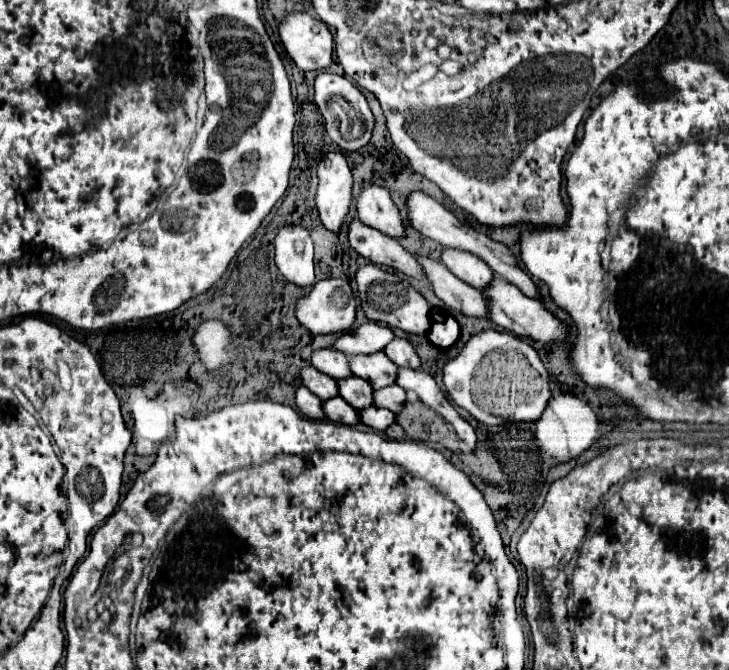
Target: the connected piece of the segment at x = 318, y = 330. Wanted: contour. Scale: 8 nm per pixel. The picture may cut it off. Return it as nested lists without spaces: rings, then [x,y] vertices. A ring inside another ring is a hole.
[[[344,279],[318,281],[312,287],[312,291],[298,301],[296,317],[314,335],[328,335],[328,333],[344,333],[344,331],[348,331],[356,321],[356,299],[354,299],[350,283],[344,281]]]

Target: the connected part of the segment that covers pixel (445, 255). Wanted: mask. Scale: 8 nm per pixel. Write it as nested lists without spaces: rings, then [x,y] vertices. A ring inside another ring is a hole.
[[[444,249],[442,251],[442,263],[462,281],[476,289],[486,289],[492,283],[492,269],[484,265],[476,255],[468,251],[458,251],[458,249]]]

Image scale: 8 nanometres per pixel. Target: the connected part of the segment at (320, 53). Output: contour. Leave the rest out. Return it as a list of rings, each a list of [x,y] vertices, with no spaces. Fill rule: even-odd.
[[[288,13],[280,21],[280,39],[302,71],[324,71],[332,65],[332,33],[310,13]]]

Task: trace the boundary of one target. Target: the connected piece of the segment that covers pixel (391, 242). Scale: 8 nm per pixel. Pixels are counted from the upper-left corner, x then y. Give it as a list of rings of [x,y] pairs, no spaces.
[[[354,221],[350,225],[350,245],[368,261],[384,267],[392,267],[402,271],[404,275],[412,279],[426,277],[424,267],[416,259],[414,253],[406,251],[396,239],[360,223]]]

